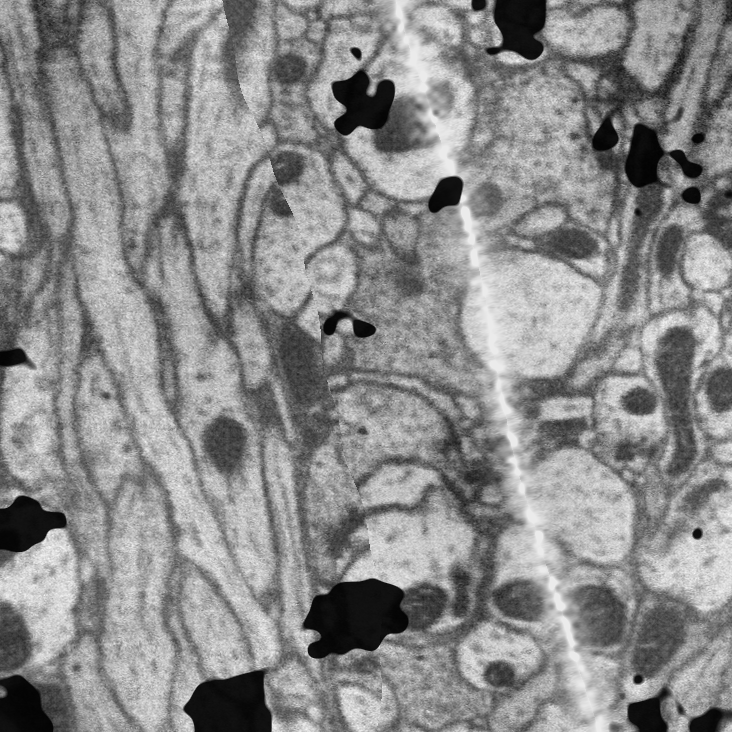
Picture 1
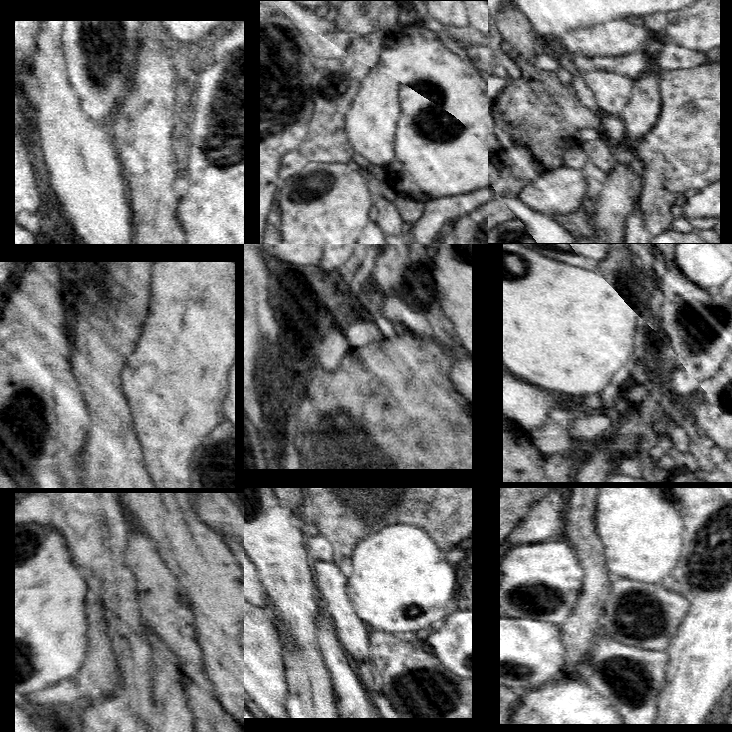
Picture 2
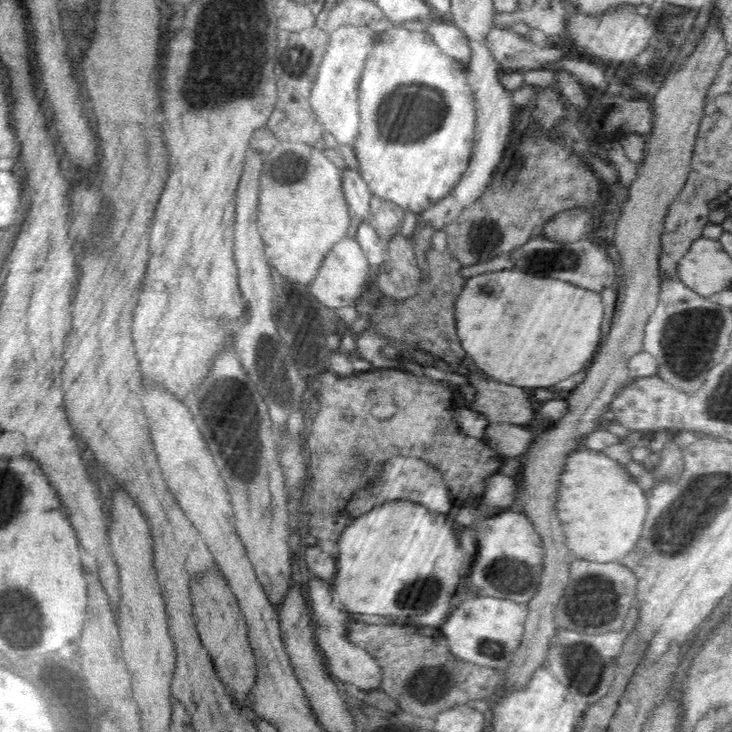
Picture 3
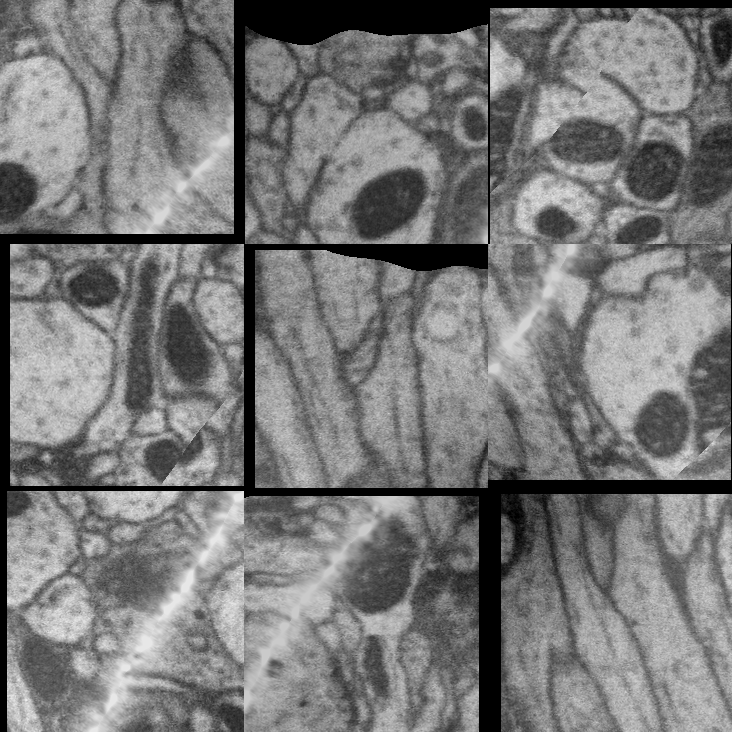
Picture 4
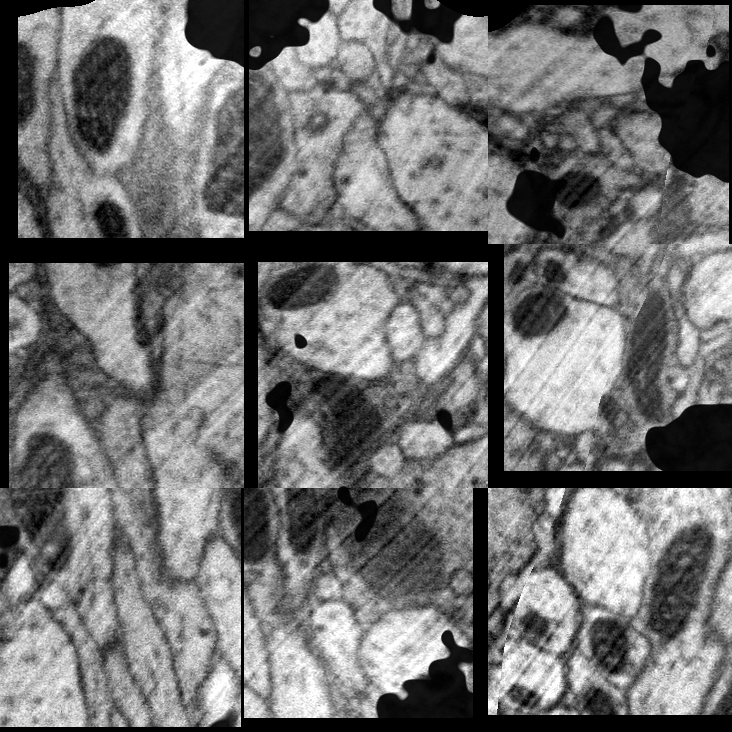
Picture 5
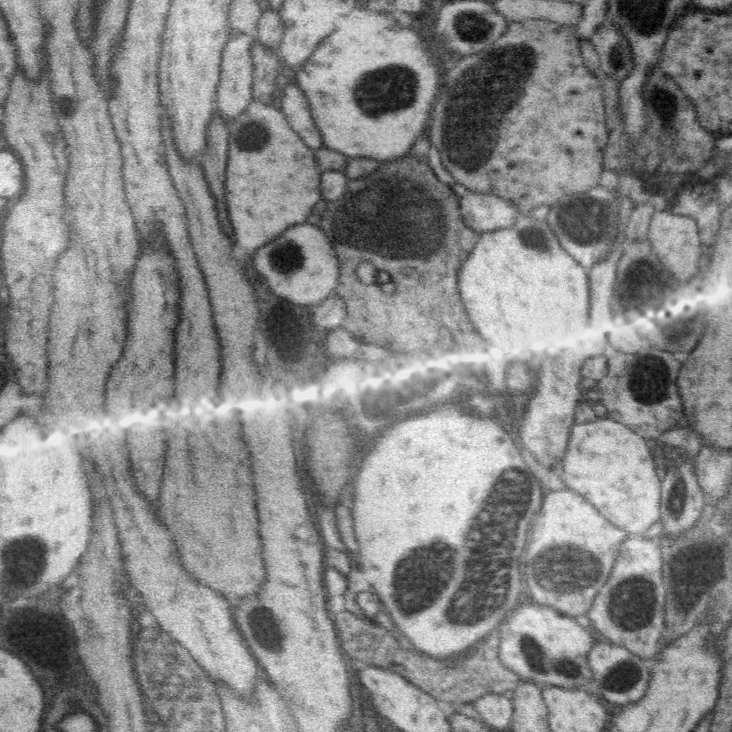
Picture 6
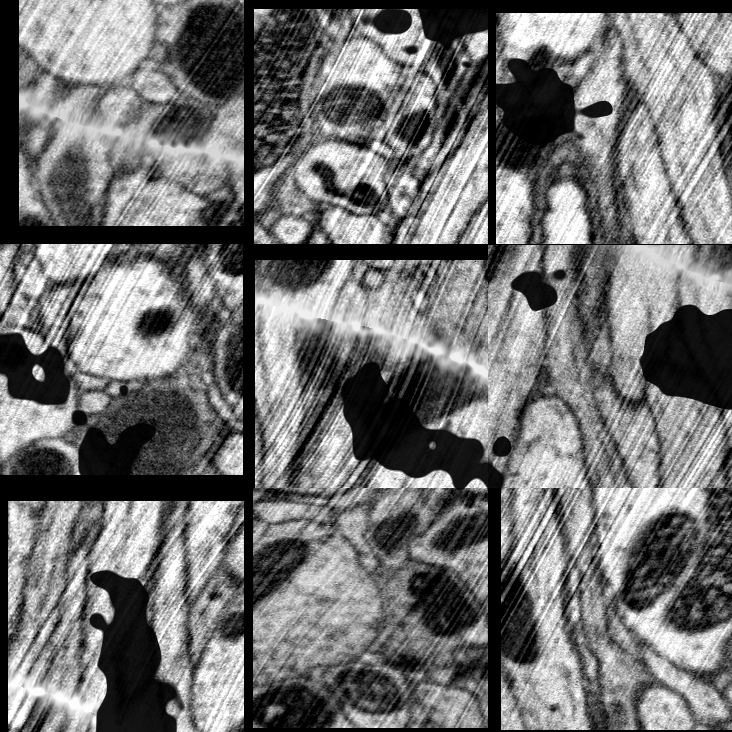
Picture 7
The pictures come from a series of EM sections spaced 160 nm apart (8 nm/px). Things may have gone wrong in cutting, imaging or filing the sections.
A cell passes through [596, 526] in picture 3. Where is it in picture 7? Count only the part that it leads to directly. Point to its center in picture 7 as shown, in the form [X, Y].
[156, 221]

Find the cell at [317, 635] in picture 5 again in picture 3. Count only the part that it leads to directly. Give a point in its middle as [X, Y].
[351, 665]

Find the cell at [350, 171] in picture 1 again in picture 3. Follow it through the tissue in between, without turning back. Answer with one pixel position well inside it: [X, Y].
[357, 195]

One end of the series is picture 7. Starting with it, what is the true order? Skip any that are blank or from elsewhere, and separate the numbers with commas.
7, 6, 4, 1, 3, 2, 5

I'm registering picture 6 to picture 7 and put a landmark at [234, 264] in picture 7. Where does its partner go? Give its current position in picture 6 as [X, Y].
[455, 30]

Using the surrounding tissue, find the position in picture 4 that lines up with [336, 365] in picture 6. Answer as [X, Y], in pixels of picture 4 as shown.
[97, 703]

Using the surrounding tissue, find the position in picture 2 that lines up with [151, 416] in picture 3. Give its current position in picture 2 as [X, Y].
[150, 465]

